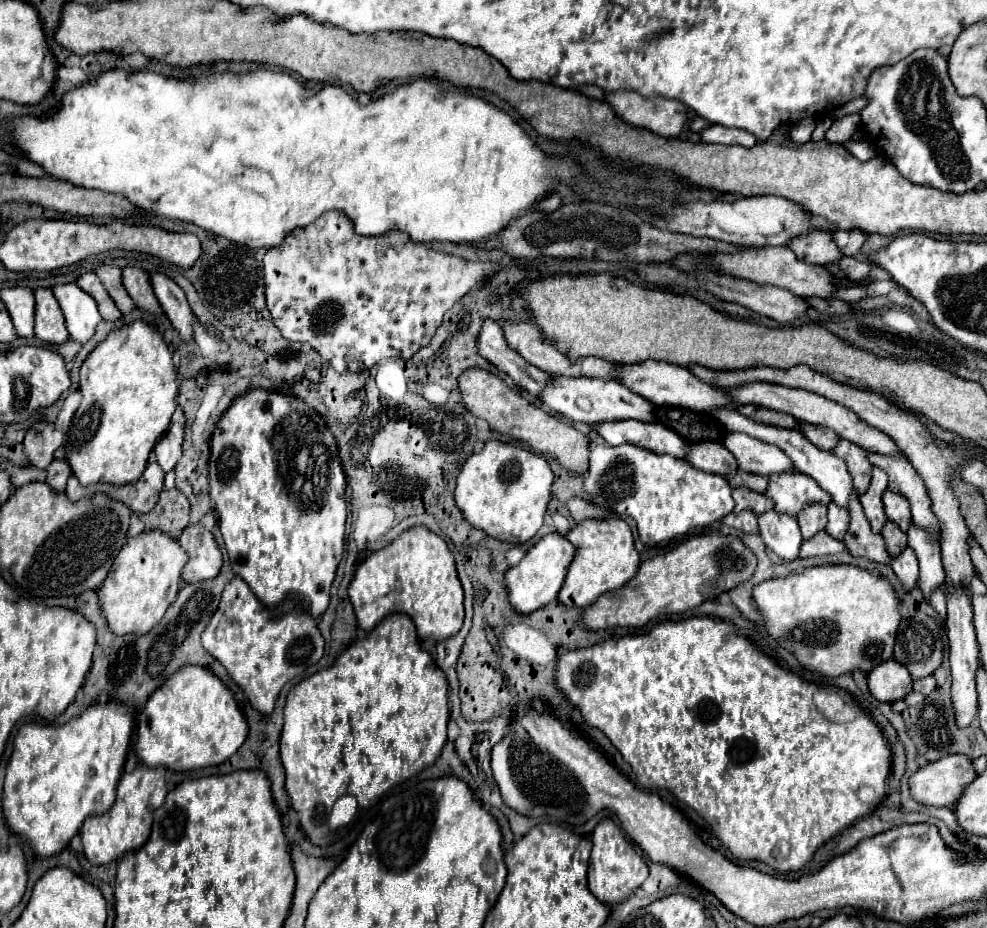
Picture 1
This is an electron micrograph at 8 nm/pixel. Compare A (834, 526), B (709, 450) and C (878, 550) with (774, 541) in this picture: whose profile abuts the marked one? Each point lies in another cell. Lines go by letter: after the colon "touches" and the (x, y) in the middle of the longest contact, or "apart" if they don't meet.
A: apart
B: apart
C: apart

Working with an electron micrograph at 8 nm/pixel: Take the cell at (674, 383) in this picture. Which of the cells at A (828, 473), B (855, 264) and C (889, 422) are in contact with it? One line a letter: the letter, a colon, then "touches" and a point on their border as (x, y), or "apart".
A: touches (719, 407)
B: apart
C: touches (705, 381)

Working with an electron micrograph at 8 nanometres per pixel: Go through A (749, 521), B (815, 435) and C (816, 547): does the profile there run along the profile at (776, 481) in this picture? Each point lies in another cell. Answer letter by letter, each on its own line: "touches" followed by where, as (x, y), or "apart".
A: apart
B: apart
C: apart

